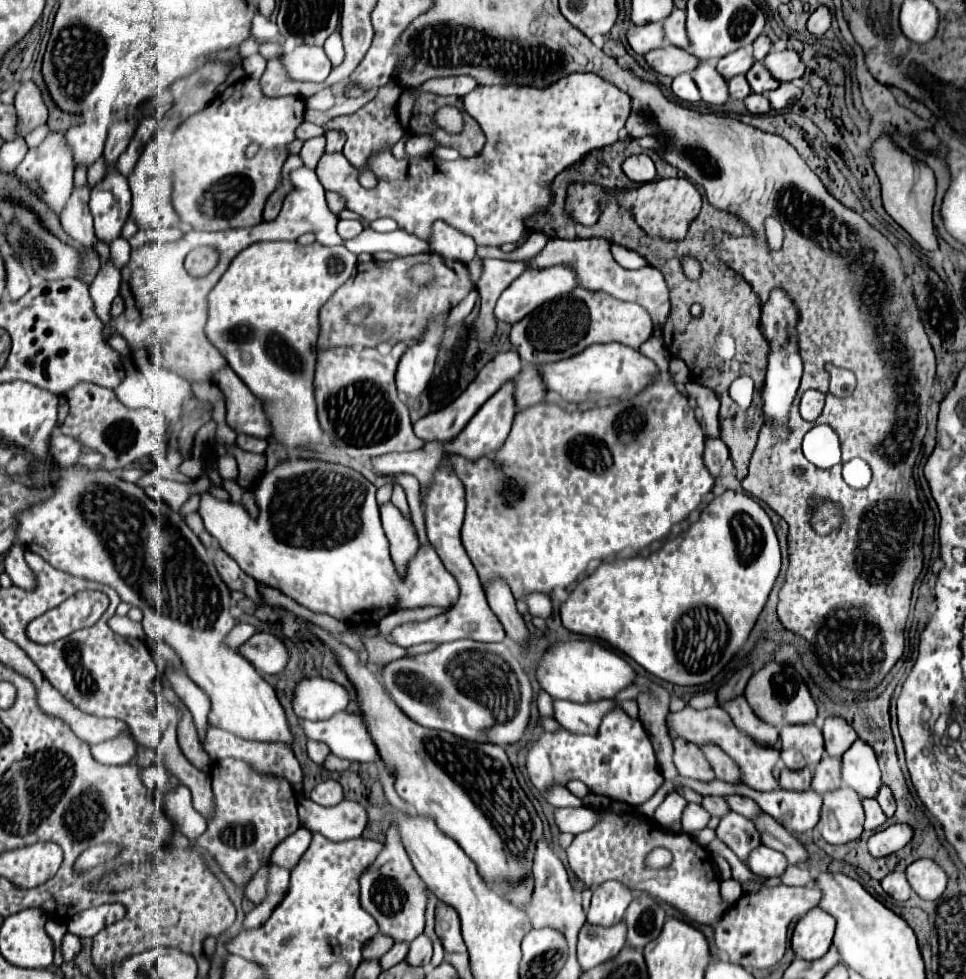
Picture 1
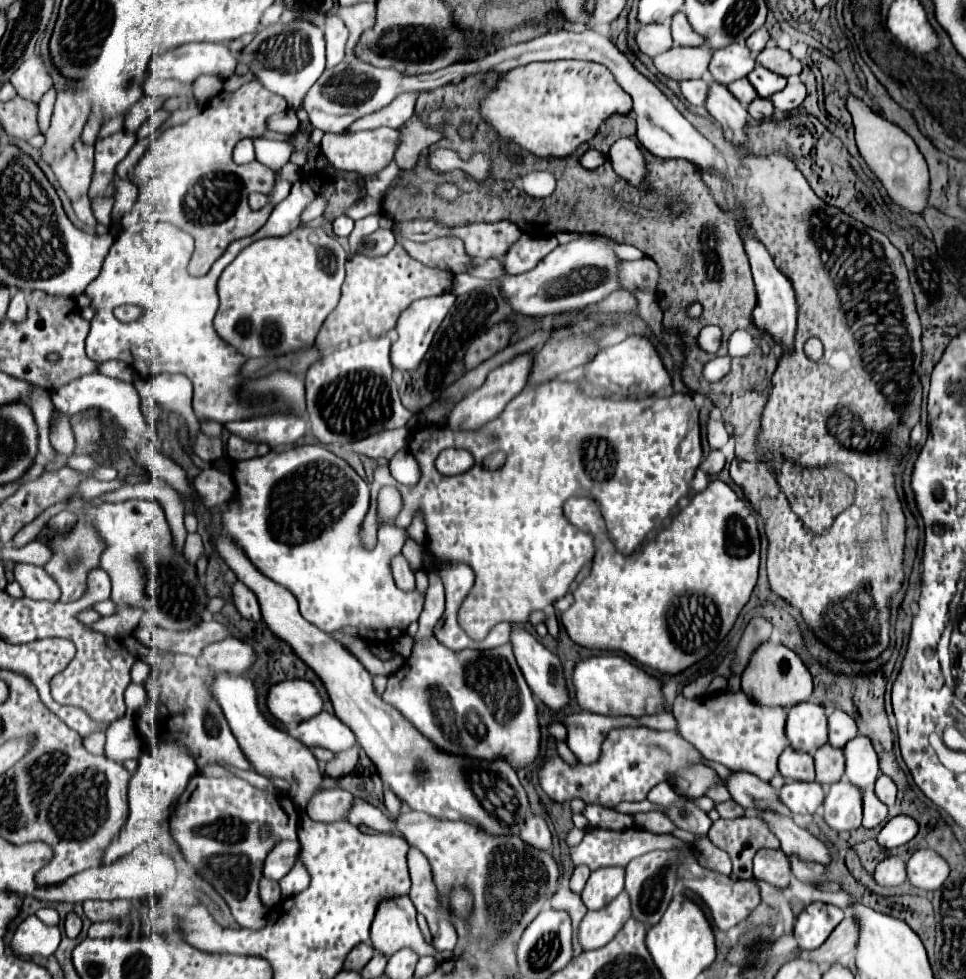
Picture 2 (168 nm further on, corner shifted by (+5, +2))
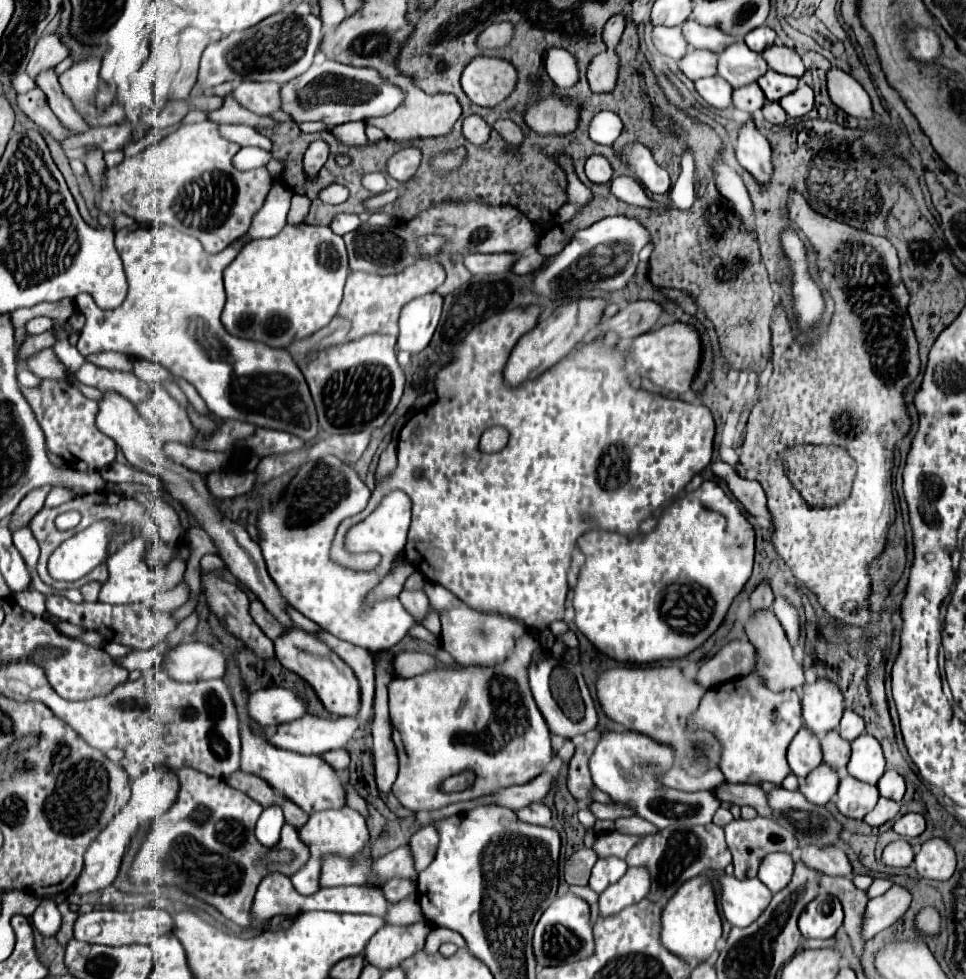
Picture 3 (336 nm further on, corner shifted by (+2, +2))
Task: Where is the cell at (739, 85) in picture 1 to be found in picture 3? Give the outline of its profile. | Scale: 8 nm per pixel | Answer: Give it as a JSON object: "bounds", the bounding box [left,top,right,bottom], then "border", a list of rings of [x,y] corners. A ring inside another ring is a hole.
{"bounds":[733,84,765,114],"border":[[[749,84],[745,88],[737,88],[733,92],[733,106],[737,110],[743,110],[747,114],[753,114],[757,110],[761,110],[765,104],[765,94],[761,92],[759,84]]]}

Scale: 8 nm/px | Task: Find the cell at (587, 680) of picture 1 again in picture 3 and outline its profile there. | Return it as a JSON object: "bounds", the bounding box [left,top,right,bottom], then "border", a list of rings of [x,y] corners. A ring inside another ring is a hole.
{"bounds":[597,666,721,776],"border":[[[659,666],[659,668],[613,668],[607,670],[599,676],[597,680],[597,696],[601,702],[603,712],[619,722],[625,730],[635,730],[641,732],[645,736],[651,736],[653,740],[659,740],[659,744],[667,744],[673,752],[675,752],[675,762],[689,772],[689,776],[701,776],[705,774],[709,768],[719,766],[721,760],[721,742],[717,740],[717,736],[709,730],[701,730],[701,728],[689,728],[689,716],[695,714],[701,698],[705,696],[705,688],[691,678],[685,678],[681,668],[677,666]]]}

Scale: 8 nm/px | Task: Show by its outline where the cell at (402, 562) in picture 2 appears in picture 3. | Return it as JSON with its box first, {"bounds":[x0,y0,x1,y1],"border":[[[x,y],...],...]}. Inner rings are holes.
{"bounds":[399,590,429,624],"border":[[[403,590],[399,594],[399,600],[403,604],[403,608],[415,618],[417,624],[421,624],[425,618],[427,618],[427,612],[429,612],[429,600],[425,596],[423,590]]]}

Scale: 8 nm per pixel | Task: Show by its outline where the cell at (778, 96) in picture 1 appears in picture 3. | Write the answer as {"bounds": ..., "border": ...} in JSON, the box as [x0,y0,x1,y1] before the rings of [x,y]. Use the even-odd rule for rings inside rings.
{"bounds":[781,80,815,118],"border":[[[801,80],[799,82],[799,88],[795,92],[791,92],[789,96],[785,96],[781,102],[783,110],[791,116],[791,118],[801,118],[805,114],[811,112],[813,104],[815,104],[815,98],[813,98],[813,90]]]}

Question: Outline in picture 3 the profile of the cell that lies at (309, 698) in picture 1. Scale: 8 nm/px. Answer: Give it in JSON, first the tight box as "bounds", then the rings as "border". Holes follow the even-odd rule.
{"bounds":[247,688,307,728],"border":[[[265,688],[249,696],[247,714],[255,724],[267,728],[301,718],[305,706],[307,704],[287,688]]]}

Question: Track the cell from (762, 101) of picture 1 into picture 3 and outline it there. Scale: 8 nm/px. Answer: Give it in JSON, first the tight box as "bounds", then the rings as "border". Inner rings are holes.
{"bounds":[763,102,787,124],"border":[[[765,102],[763,116],[765,116],[765,120],[769,120],[771,124],[783,124],[785,118],[787,118],[785,110],[783,110],[777,102]]]}

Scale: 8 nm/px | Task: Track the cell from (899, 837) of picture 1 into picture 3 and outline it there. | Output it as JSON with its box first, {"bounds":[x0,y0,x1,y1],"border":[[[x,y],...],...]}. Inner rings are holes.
{"bounds":[893,814,925,838],"border":[[[905,814],[901,816],[895,824],[893,830],[901,836],[901,838],[913,838],[923,834],[925,830],[925,818],[921,814]]]}

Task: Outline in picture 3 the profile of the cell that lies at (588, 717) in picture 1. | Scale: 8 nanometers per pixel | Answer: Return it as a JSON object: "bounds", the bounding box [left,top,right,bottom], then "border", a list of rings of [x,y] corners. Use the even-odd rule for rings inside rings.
{"bounds":[589,732,721,828],"border":[[[607,732],[601,736],[589,766],[593,782],[599,790],[607,792],[617,804],[631,810],[635,816],[651,822],[657,828],[667,828],[669,824],[709,824],[721,800],[713,792],[681,792],[671,790],[661,784],[659,776],[673,764],[671,748],[655,742],[653,738],[639,732]]]}

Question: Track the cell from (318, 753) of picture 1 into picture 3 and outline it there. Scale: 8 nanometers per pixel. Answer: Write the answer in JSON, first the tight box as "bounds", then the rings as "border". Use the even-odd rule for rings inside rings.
{"bounds":[323,750,349,772],"border":[[[329,750],[323,754],[325,762],[331,764],[337,772],[345,772],[349,768],[349,754],[345,750]]]}

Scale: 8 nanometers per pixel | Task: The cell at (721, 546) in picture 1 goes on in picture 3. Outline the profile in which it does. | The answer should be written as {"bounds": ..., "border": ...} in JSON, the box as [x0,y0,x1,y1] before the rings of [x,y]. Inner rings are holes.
{"bounds":[573,480,755,662],"border":[[[705,480],[697,490],[687,492],[683,498],[677,498],[673,504],[669,504],[661,518],[657,520],[657,526],[653,532],[649,534],[637,534],[637,536],[623,536],[623,534],[615,534],[615,532],[603,532],[603,530],[591,530],[587,534],[583,534],[577,540],[579,550],[585,554],[585,564],[579,570],[577,576],[577,584],[573,588],[573,606],[575,606],[575,624],[577,628],[607,656],[619,660],[619,662],[655,662],[655,660],[671,660],[671,658],[683,658],[689,652],[693,652],[695,648],[699,648],[723,622],[733,598],[741,592],[741,588],[745,586],[745,582],[751,576],[751,568],[753,568],[753,552],[755,552],[755,532],[751,528],[751,524],[745,520],[745,516],[741,514],[739,506],[711,480]]]}

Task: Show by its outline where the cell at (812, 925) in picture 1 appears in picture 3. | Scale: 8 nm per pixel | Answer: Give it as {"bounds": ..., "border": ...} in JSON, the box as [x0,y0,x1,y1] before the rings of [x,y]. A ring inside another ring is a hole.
{"bounds":[799,892,843,940],"border":[[[821,892],[813,902],[807,904],[799,918],[799,930],[805,938],[819,940],[831,938],[841,924],[843,924],[841,902],[825,892]]]}

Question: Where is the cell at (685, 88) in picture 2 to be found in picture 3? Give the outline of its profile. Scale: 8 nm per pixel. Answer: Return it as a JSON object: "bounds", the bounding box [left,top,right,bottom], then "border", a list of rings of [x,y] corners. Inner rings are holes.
{"bounds":[695,76,733,108],"border":[[[721,76],[701,78],[701,80],[695,82],[695,88],[697,88],[699,96],[707,104],[711,104],[713,108],[729,108],[731,106],[733,86],[729,82],[725,82]]]}

